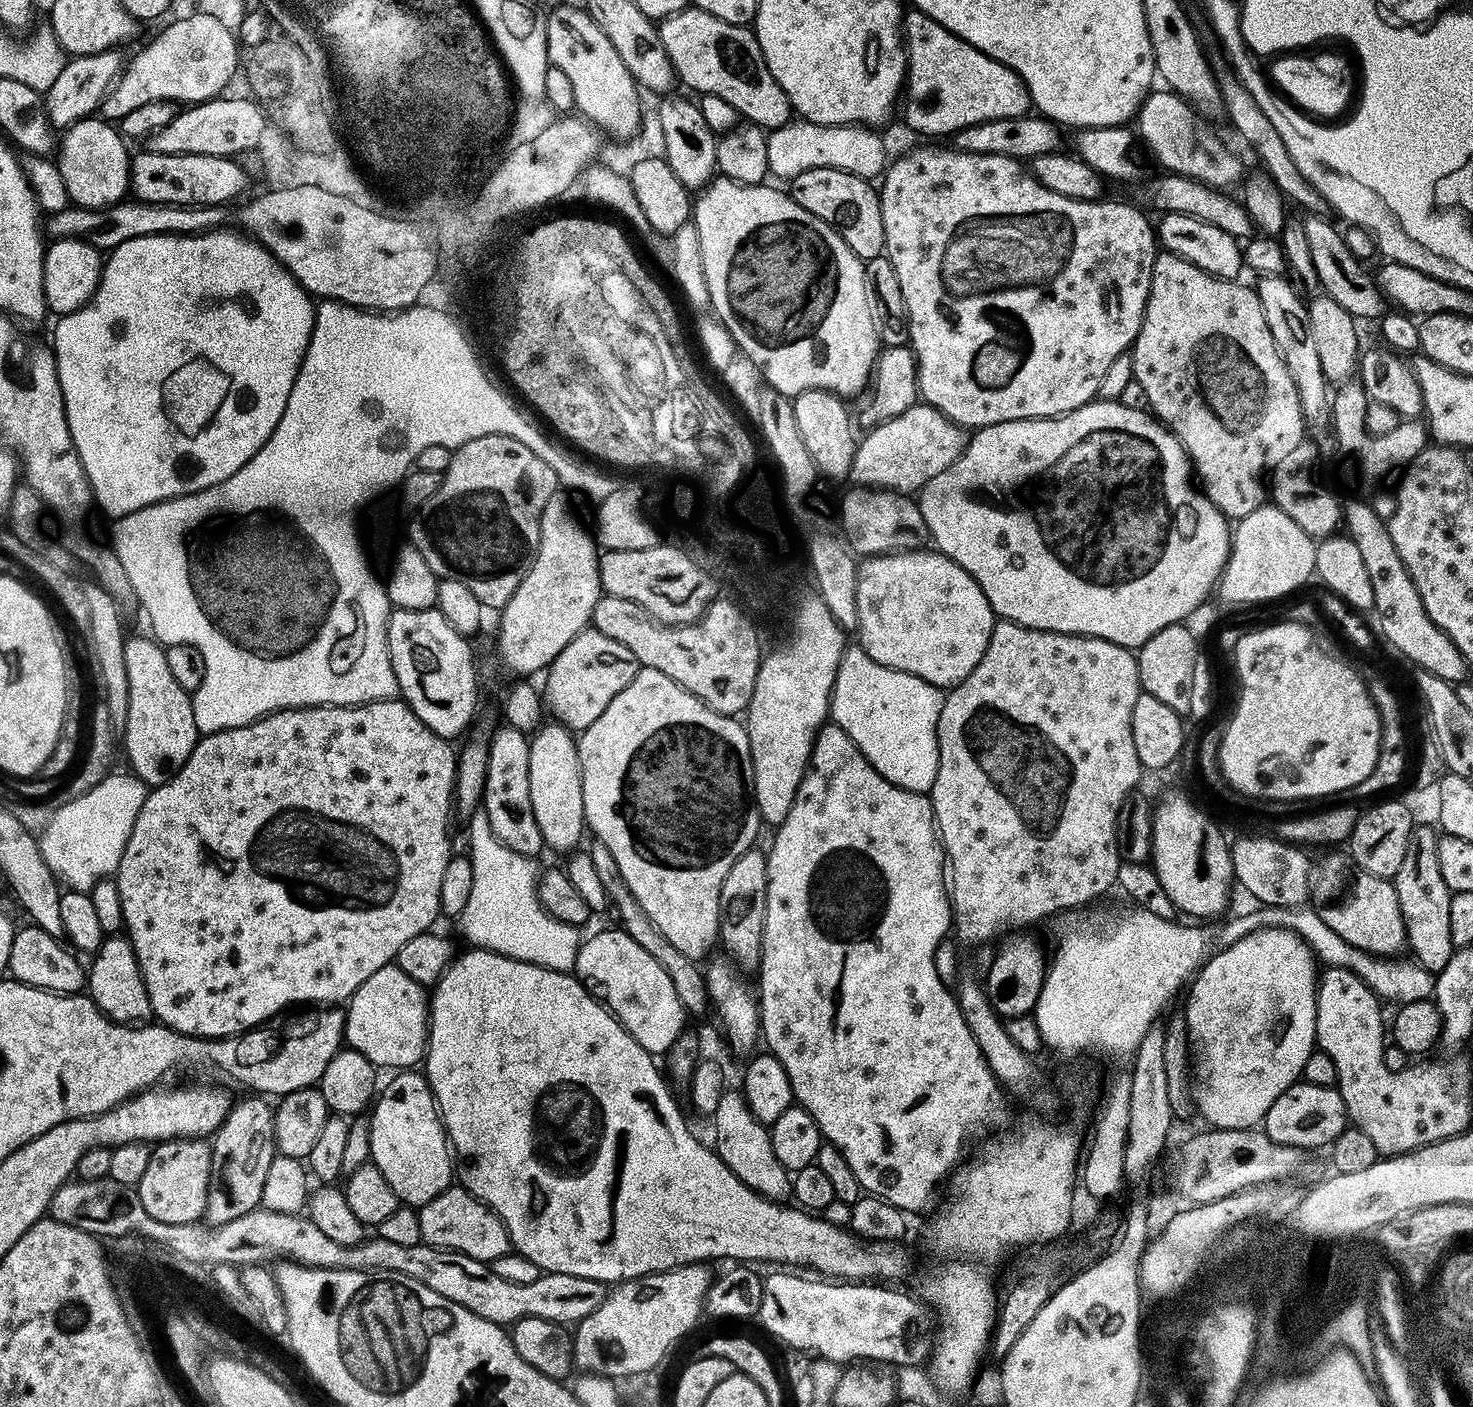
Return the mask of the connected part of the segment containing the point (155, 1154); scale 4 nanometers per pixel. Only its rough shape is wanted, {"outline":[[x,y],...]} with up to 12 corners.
{"outline":[[168,1138],[138,1185],[150,1218],[209,1211],[213,1145]]}

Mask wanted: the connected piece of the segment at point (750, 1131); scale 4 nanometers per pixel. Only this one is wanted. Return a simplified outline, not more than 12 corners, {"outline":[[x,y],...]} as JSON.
{"outline":[[739,1091],[716,1111],[715,1152],[750,1190],[793,1191],[771,1131]]}

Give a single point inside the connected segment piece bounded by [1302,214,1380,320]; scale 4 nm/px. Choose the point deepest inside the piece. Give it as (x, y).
(1337, 269)

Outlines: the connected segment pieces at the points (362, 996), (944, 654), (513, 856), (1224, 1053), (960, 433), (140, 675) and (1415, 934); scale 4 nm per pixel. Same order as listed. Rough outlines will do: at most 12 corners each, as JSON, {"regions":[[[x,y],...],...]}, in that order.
{"regions":[[[395,963],[347,1001],[347,1047],[377,1069],[408,1070],[421,985]],[[938,550],[859,561],[859,647],[951,689],[992,637]],[[472,812],[469,945],[571,973],[577,929],[544,911],[537,861]],[[1281,928],[1195,973],[1213,1129],[1264,1123],[1316,1046],[1318,968]],[[923,402],[857,443],[854,483],[918,492],[967,429]],[[155,639],[124,642],[129,769],[167,784],[196,749],[192,696]],[[1413,827],[1394,887],[1407,947],[1435,974],[1454,951],[1437,829]]]}

